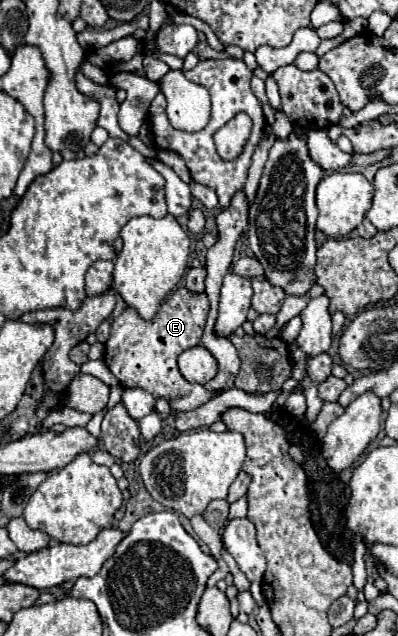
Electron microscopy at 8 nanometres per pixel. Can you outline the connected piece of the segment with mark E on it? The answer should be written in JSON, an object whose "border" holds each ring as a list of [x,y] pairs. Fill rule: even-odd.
{"border":[[[178,288],[170,298],[166,298],[160,312],[152,320],[142,320],[136,310],[124,308],[124,312],[112,320],[104,362],[124,388],[142,388],[154,398],[164,398],[174,412],[198,408],[214,394],[202,384],[188,382],[180,374],[176,360],[184,350],[200,344],[208,310],[210,304],[206,294],[192,294],[186,288]]]}

